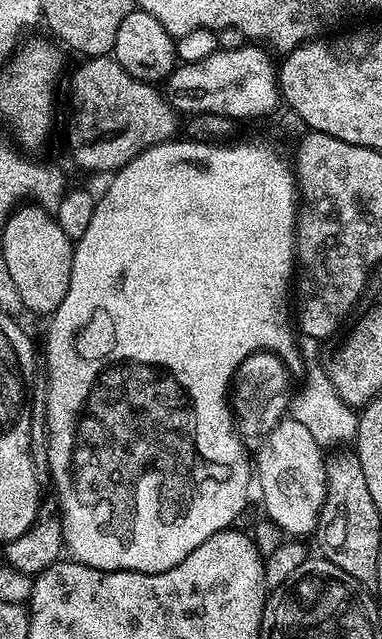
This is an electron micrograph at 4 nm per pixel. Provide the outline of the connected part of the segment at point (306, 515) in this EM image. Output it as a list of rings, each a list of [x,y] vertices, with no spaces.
[[[284,418],[279,425],[258,445],[259,457],[255,464],[259,467],[259,488],[263,491],[263,508],[267,516],[291,538],[307,538],[314,533],[319,525],[319,511],[323,509],[323,499],[327,493],[327,479],[325,478],[325,452],[317,439],[313,438],[301,423]]]

